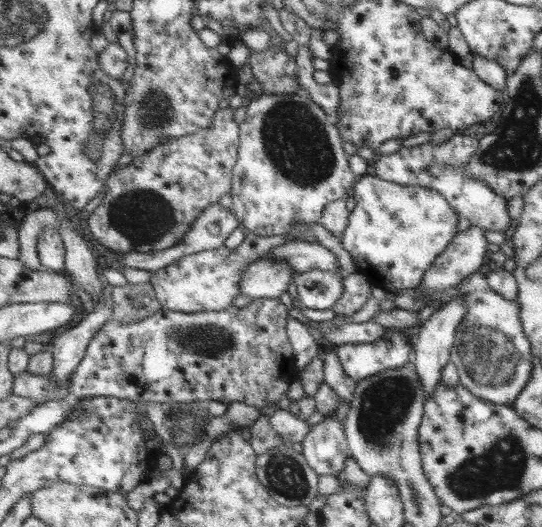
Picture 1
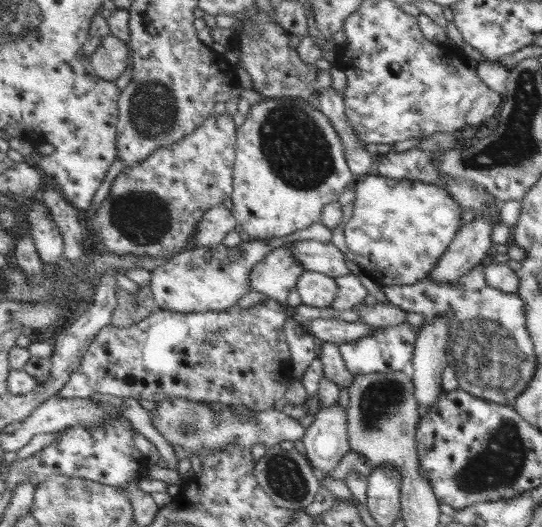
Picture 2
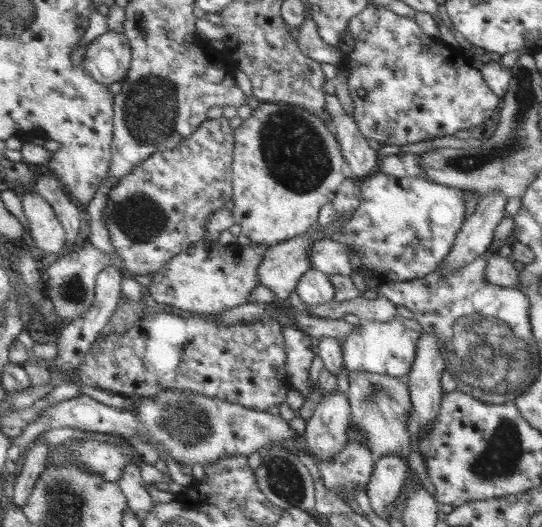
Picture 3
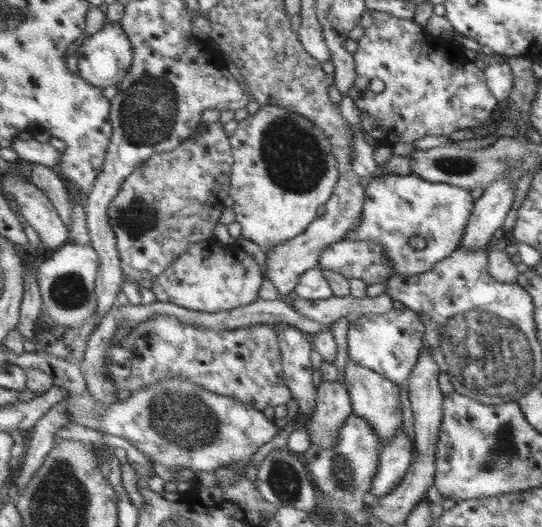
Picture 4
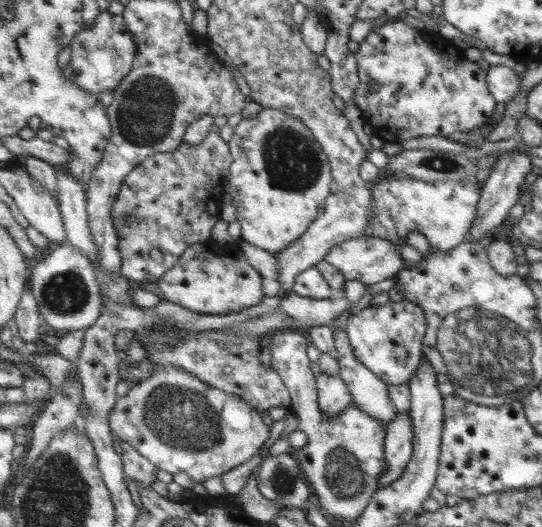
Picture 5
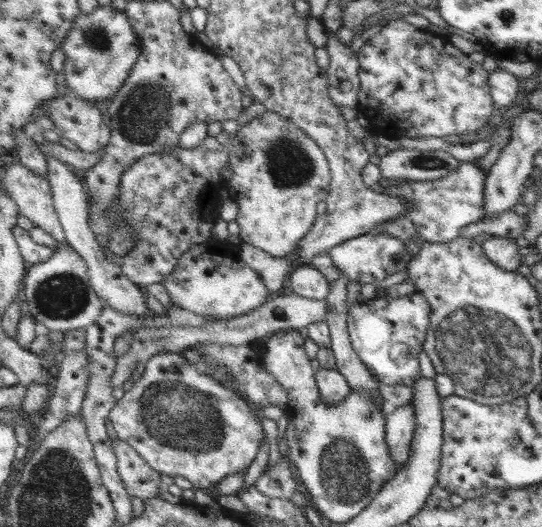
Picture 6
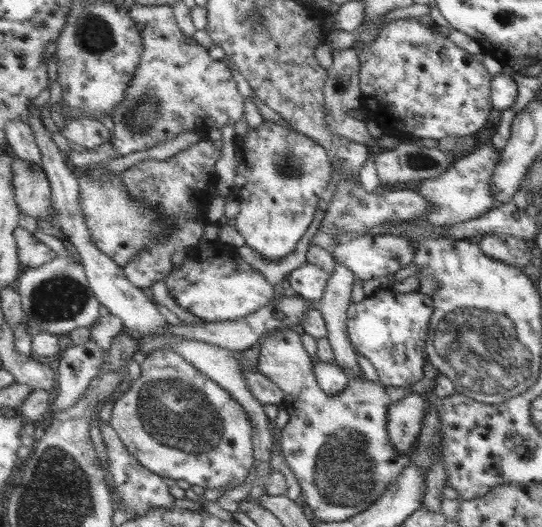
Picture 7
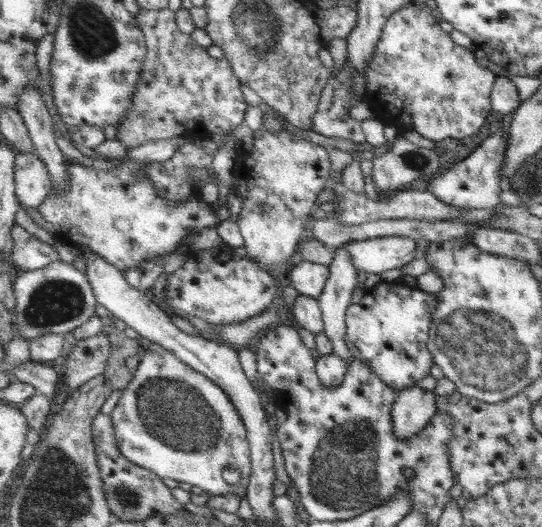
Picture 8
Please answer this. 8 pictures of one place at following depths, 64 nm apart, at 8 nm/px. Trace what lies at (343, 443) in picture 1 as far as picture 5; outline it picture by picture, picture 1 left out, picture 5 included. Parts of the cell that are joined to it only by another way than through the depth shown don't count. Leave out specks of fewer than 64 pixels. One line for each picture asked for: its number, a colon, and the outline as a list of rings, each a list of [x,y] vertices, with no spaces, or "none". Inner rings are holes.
2: [[[339,402],[331,408],[321,406],[305,432],[303,444],[307,448],[307,460],[317,470],[325,474],[333,472],[353,448],[349,440],[349,406],[343,408]]]
3: [[[341,390],[323,392],[321,402],[315,406],[315,414],[305,426],[307,454],[315,454],[319,460],[337,456],[349,444],[347,432],[353,422],[353,408],[349,396]]]
4: [[[321,380],[319,384],[319,404],[317,416],[309,426],[311,444],[333,446],[337,442],[337,432],[353,414],[353,396],[347,386],[339,380]]]
5: [[[321,372],[317,376],[317,390],[321,396],[321,410],[325,410],[327,416],[339,416],[341,410],[347,410],[353,404],[353,396],[341,374]]]

